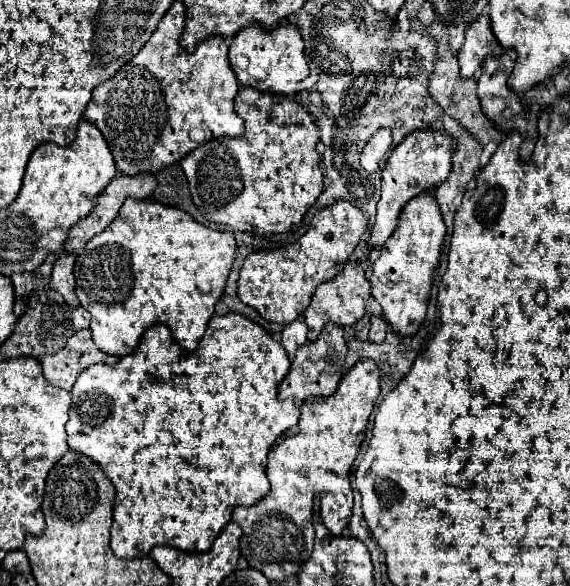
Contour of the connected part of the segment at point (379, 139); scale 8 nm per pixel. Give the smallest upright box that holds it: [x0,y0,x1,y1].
[365,129,391,165]

